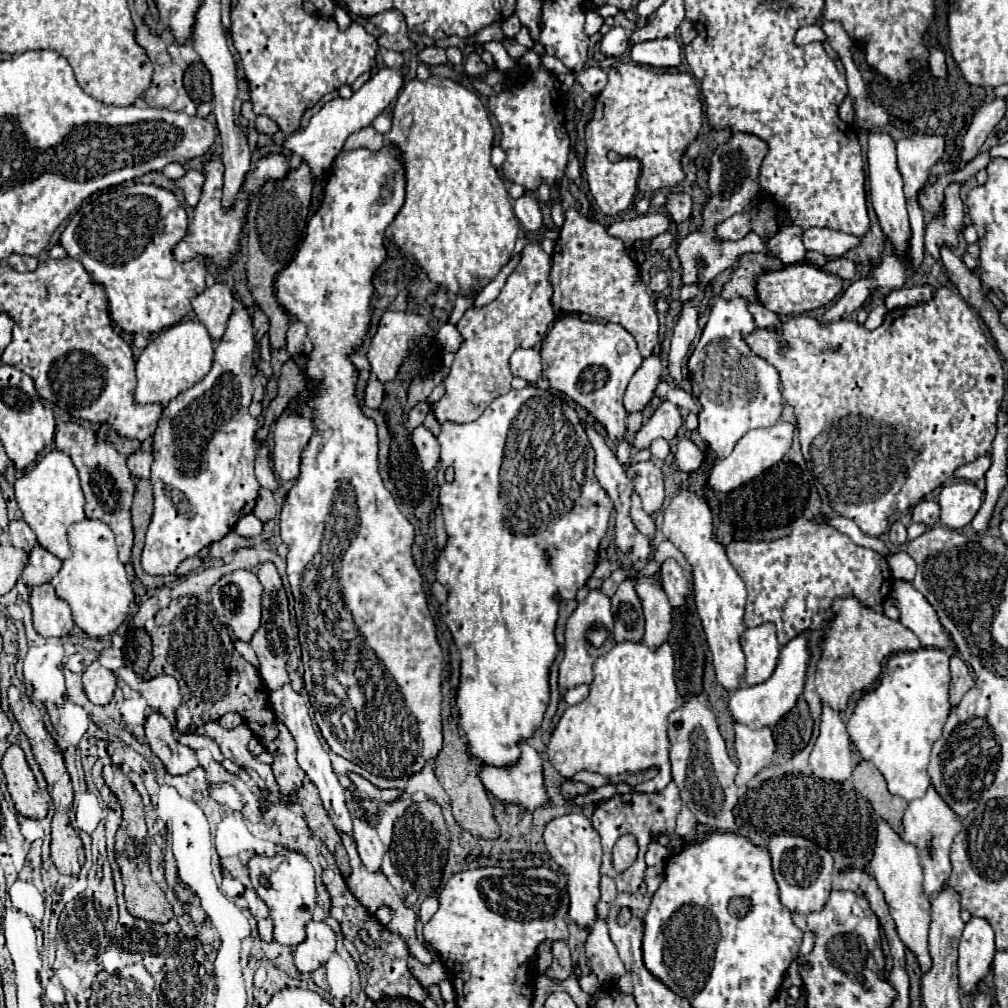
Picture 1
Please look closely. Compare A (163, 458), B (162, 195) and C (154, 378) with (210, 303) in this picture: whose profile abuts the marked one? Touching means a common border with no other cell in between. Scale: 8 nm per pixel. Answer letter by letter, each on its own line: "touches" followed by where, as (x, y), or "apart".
A: touches (225, 326)
B: touches (194, 296)
C: touches (206, 329)

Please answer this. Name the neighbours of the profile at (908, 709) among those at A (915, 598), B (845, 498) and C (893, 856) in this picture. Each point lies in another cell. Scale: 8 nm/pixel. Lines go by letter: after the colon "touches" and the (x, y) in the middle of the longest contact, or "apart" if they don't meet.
A: touches (933, 647)
B: apart
C: apart

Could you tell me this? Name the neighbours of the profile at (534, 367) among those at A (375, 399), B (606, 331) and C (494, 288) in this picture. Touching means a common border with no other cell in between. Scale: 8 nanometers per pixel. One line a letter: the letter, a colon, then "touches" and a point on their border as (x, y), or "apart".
A: apart
B: touches (541, 359)
C: apart

